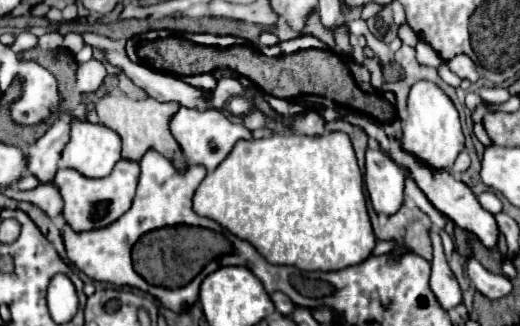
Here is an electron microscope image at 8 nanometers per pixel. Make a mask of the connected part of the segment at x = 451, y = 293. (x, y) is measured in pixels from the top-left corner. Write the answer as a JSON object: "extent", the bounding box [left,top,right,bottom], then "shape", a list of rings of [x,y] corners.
{"extent":[430,228,462,310],"shape":[[[430,228],[430,240],[434,246],[434,260],[432,260],[432,276],[430,276],[430,288],[436,294],[440,306],[444,310],[450,310],[462,302],[462,290],[446,262],[442,238],[436,228]]]}

